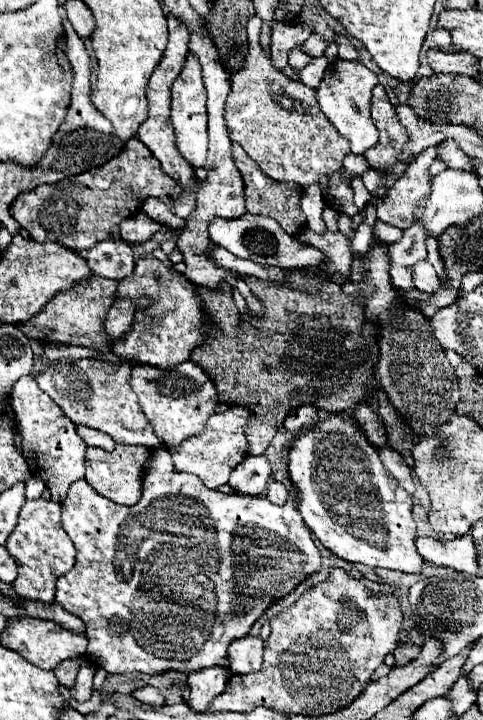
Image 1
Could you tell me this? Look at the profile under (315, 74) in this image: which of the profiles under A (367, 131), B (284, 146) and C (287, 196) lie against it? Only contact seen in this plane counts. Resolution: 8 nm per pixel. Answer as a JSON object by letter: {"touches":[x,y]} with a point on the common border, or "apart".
{"A":{"touches":[322,74]},"B":{"touches":[306,85]},"C":"apart"}

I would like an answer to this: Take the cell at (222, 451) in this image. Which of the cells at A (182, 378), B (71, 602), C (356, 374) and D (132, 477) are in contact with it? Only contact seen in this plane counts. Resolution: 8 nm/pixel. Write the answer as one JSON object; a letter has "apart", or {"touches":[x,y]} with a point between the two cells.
{"A":{"touches":[194,434]},"B":{"touches":[188,472]},"C":{"touches":[246,423]},"D":"apart"}

